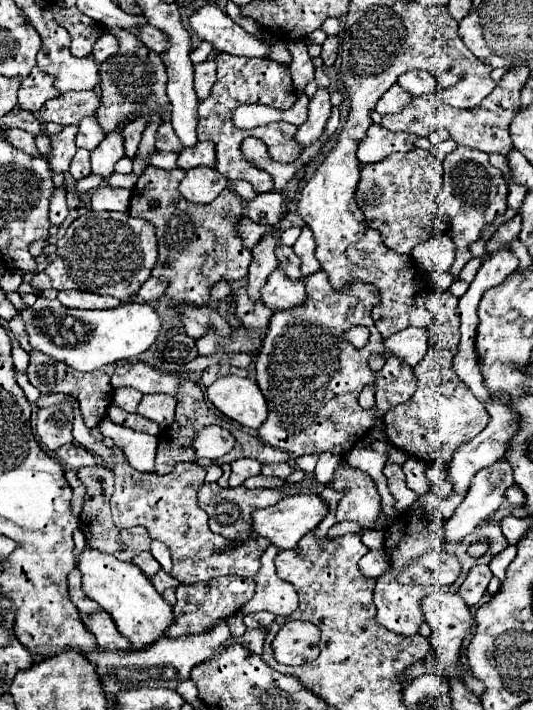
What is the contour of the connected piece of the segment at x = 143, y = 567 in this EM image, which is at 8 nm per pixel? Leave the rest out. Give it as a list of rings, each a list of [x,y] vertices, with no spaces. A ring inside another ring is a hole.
[[[144,551],[144,553],[136,555],[136,557],[132,559],[132,563],[134,563],[136,567],[140,567],[140,571],[142,571],[146,577],[152,577],[152,575],[156,575],[156,573],[160,571],[160,563],[150,555],[150,551]]]

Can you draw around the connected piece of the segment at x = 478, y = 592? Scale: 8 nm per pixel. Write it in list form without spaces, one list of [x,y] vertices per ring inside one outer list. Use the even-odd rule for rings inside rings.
[[[476,565],[472,567],[472,571],[468,573],[466,581],[462,583],[458,595],[466,601],[468,607],[478,605],[482,601],[482,597],[486,595],[486,587],[492,579],[492,571],[488,565]]]

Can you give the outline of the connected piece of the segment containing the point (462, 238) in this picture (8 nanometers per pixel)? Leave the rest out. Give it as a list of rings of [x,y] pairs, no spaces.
[[[458,147],[444,159],[444,189],[438,199],[438,211],[450,219],[450,237],[456,245],[456,255],[450,273],[455,281],[459,280],[459,272],[469,261],[465,259],[470,259],[468,247],[480,239],[480,233],[488,223],[492,223],[498,215],[506,211],[506,197],[508,183],[502,171],[490,165],[488,153],[470,147]]]

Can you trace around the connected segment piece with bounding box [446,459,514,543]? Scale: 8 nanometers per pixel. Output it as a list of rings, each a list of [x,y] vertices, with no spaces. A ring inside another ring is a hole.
[[[498,459],[494,465],[478,471],[472,479],[472,485],[470,485],[470,491],[466,495],[466,499],[462,501],[462,505],[456,509],[456,513],[448,519],[446,523],[446,535],[448,535],[448,541],[454,541],[458,543],[462,537],[466,537],[468,533],[472,533],[472,529],[476,529],[476,525],[484,519],[488,519],[504,501],[504,493],[506,489],[514,485],[514,479],[512,479],[512,467],[508,465],[508,461],[502,461]]]

